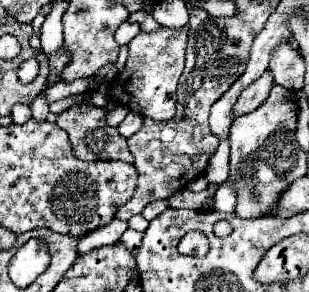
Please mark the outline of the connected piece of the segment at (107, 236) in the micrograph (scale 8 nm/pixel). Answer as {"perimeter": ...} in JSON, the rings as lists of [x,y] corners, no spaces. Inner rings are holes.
{"perimeter":[[[115,218],[109,226],[105,228],[97,228],[97,232],[89,232],[89,236],[83,236],[77,244],[77,252],[79,254],[85,254],[93,248],[99,248],[99,246],[109,246],[109,244],[115,244],[119,242],[121,234],[127,230],[127,222],[125,220],[119,220]]]}

